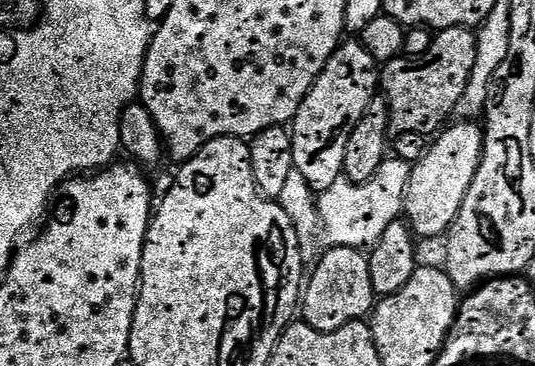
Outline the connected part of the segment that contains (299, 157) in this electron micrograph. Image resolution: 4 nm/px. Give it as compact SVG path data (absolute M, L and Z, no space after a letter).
M347 39L329 58L289 125L295 172L303 181L309 182L312 192L316 194L329 190L329 186L343 176L345 142L349 142L349 134L353 134L357 122L365 118L381 88L381 68L373 54L369 54L367 47L358 39Z

